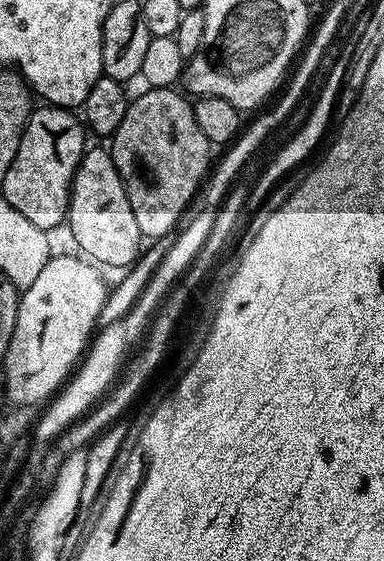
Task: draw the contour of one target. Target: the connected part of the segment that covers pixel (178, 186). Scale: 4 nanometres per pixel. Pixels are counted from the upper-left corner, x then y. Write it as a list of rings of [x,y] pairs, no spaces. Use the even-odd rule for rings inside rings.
[[[149,88],[144,92],[130,101],[123,124],[112,134],[111,153],[115,168],[125,181],[142,239],[156,240],[174,233],[173,225],[188,208],[193,193],[198,193],[211,166],[211,143],[199,132],[195,112],[184,93],[176,94],[178,91],[173,88]]]

